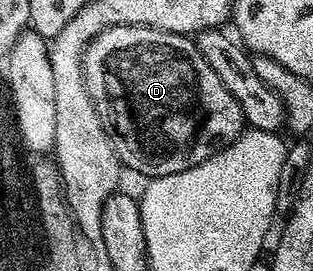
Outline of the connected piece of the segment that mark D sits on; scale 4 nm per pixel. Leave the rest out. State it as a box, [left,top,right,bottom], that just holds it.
[82,26,247,180]

